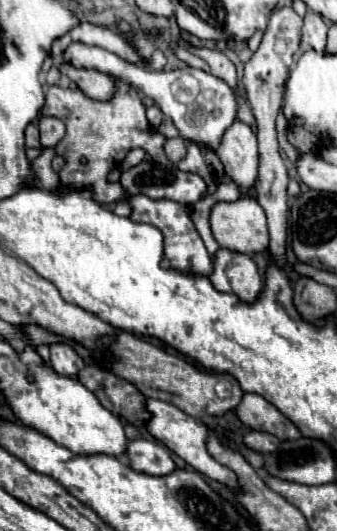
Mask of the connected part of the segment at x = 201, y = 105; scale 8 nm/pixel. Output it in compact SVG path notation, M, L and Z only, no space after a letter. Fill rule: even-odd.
M71 43L63 51L63 61L71 63L75 67L97 69L101 73L113 75L115 79L127 81L129 85L133 85L137 91L141 91L145 97L153 99L159 105L163 115L167 115L175 123L175 127L179 129L179 135L183 139L191 141L191 143L197 143L197 145L205 145L211 151L217 149L219 139L223 137L225 129L235 121L235 93L233 93L233 89L225 81L221 81L221 79L217 79L211 73L205 73L201 69L185 67L185 69L175 69L175 71L151 71L149 67L129 63L129 61L121 59L119 55L107 51L107 49L89 47L89 45L83 45L83 43ZM183 75L193 75L195 81L197 81L197 87L199 87L193 101L189 101L189 103L181 101L179 93L177 93L177 83Z

